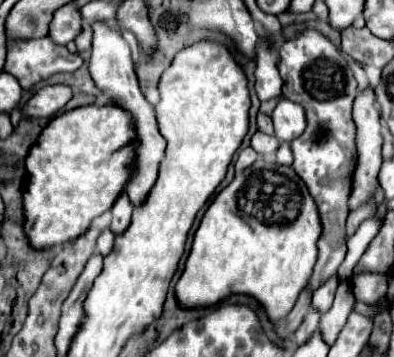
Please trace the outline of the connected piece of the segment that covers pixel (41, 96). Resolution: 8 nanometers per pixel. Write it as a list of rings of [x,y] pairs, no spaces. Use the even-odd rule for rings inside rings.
[[[44,86],[30,96],[30,100],[22,106],[22,114],[26,118],[50,118],[72,98],[72,90],[68,86]]]

